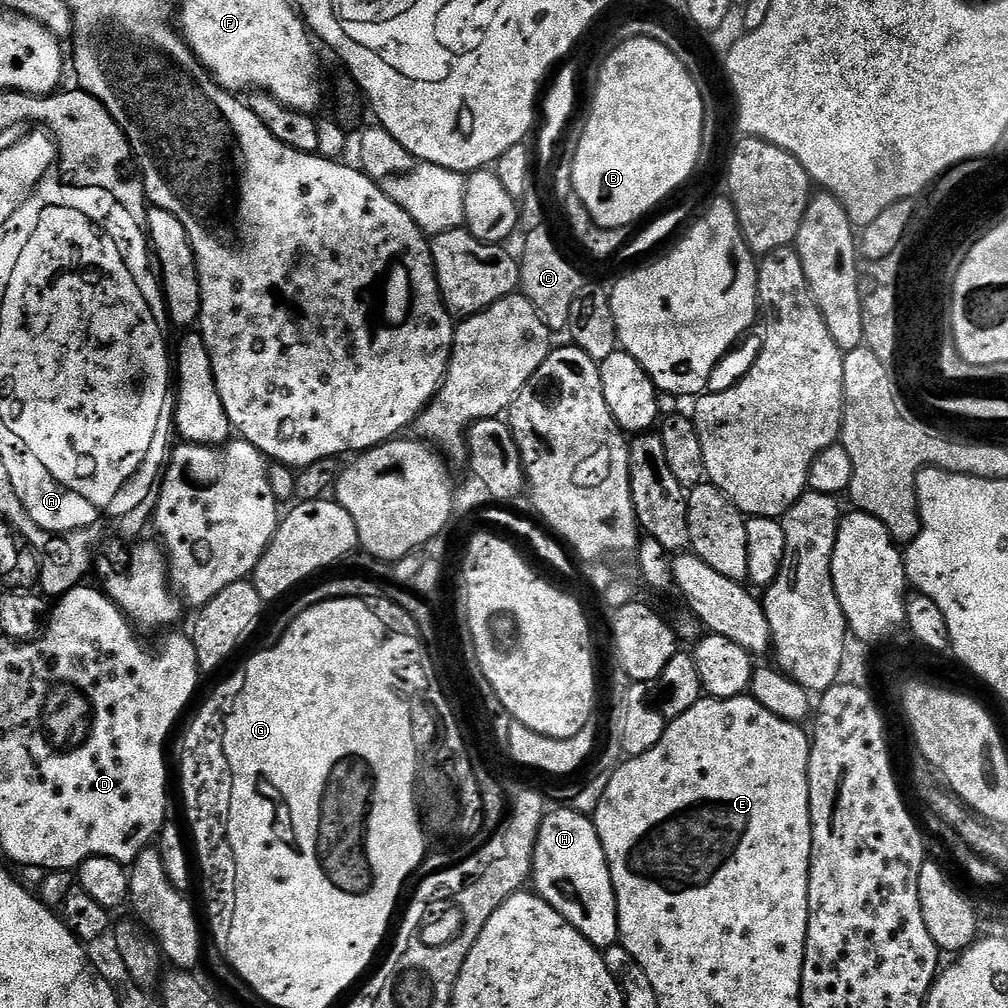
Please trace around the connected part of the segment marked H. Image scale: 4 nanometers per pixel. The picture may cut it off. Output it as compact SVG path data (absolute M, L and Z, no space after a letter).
M571 806L556 808L544 817L536 845L532 854L531 883L536 883L535 891L547 902L566 922L570 922L581 932L595 948L607 950L620 939L618 930L618 910L614 898L614 886L610 878L610 866L606 862L606 854L602 850L602 842L596 833L596 825L587 815L576 812Z

